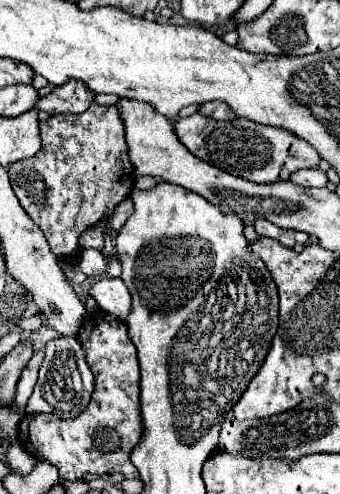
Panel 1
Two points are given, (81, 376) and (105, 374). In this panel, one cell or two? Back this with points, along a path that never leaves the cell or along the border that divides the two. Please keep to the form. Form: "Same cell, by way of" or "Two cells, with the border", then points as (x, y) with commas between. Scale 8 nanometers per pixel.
Two cells, with the border (27, 414), (52, 414), (56, 415), (58, 419), (75, 419), (90, 404), (95, 391), (95, 375), (86, 361), (85, 349), (77, 337)

